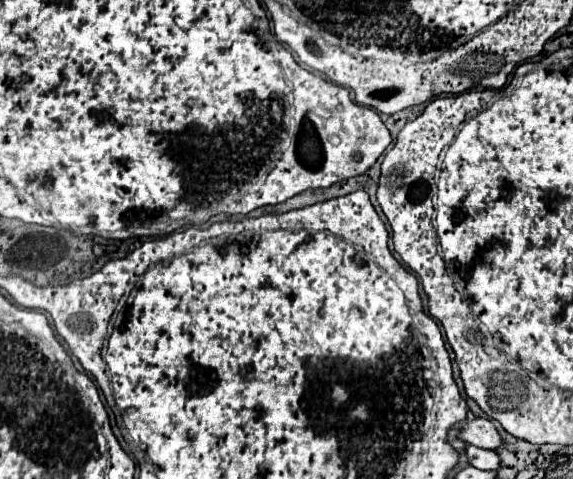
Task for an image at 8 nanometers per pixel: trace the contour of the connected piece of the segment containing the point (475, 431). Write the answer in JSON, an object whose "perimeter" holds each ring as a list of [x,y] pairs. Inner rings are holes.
{"perimeter":[[[474,418],[472,422],[464,422],[458,438],[462,442],[478,446],[478,448],[494,450],[496,446],[502,446],[502,438],[496,432],[492,420],[488,420],[488,418]]]}

